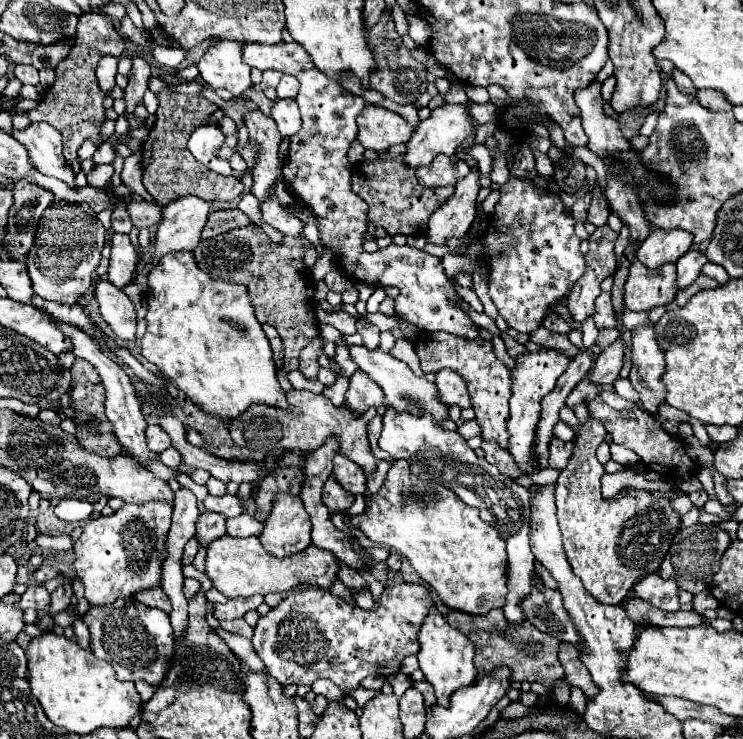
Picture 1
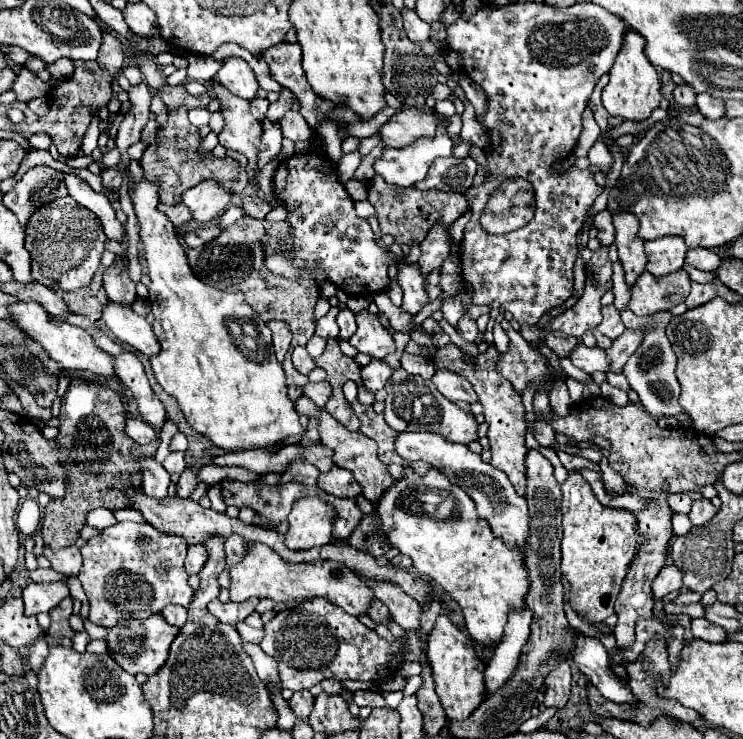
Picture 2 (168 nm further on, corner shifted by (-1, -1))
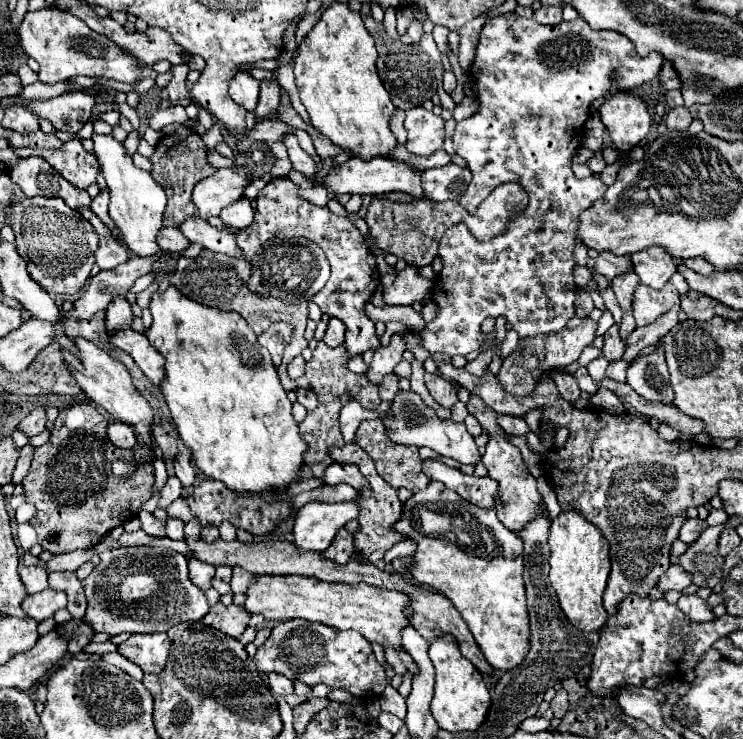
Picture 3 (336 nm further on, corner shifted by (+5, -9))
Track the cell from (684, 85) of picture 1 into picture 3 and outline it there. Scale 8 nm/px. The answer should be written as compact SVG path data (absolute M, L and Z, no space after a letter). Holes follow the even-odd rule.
M678 106L678 108L670 108L666 112L666 126L668 130L686 130L692 122L692 116L690 112L684 108L684 106Z

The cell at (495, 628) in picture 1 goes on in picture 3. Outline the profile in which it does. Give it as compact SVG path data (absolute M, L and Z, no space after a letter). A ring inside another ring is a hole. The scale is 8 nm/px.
M564 688L560 692L556 692L554 700L550 702L550 710L554 710L554 718L562 718L566 714L566 710L568 710L568 694L566 694Z

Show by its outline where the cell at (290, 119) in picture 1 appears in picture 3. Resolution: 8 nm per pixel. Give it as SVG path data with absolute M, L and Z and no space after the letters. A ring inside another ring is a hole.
M286 134L282 142L284 142L284 146L288 148L288 156L290 156L292 168L298 170L298 172L302 172L302 174L308 176L308 178L314 178L318 168L316 168L314 160L302 150L302 146L300 146L298 140L296 140L296 136L294 136L294 134Z

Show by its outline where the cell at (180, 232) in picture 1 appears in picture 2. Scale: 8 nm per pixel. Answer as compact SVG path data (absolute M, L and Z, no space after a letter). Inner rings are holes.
M202 180L198 186L182 194L182 204L186 204L196 222L206 224L216 220L230 204L232 194L226 192L218 180Z

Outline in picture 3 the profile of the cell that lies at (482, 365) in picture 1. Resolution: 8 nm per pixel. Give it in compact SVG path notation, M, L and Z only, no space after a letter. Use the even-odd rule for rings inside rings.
M470 396L466 408L480 422L482 430L488 434L488 444L486 444L482 462L488 468L488 476L498 480L498 484L500 484L500 502L502 504L498 504L498 510L496 510L498 518L506 524L506 528L510 528L512 532L518 532L526 522L530 522L530 520L534 520L534 516L538 516L538 504L540 504L542 496L536 490L536 478L528 472L526 464L522 462L520 450L510 442L506 432L500 428L498 414L492 408L488 408L488 404L484 404L484 400L480 400L480 396Z

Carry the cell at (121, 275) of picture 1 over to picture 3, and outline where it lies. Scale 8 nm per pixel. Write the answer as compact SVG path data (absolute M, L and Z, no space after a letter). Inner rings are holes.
M116 298L106 308L106 328L108 332L118 332L124 328L130 328L132 322L132 308L126 298Z

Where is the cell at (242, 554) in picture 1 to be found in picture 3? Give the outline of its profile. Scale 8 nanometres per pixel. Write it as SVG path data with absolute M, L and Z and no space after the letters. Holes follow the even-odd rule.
M260 574L254 576L252 584L246 590L244 608L252 614L262 614L266 620L290 620L304 618L310 622L322 622L326 626L338 630L358 630L370 642L380 644L400 644L400 630L408 626L402 610L410 604L408 596L384 590L376 586L360 584L344 584L344 582L324 582L310 576L274 576Z

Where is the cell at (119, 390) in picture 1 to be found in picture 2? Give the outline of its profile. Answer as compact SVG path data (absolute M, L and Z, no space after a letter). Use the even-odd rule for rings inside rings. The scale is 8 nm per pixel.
M144 458L138 464L142 466L142 472L144 472L144 484L142 484L142 488L144 488L146 496L164 500L168 496L170 474L154 458Z

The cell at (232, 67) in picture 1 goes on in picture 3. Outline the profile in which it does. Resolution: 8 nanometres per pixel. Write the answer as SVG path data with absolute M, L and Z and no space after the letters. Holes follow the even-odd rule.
M238 72L238 74L230 80L228 86L230 86L230 88L228 88L230 98L232 98L236 104L244 106L248 112L252 112L252 110L256 108L258 90L260 90L260 88L258 88L258 82L256 82L250 74Z

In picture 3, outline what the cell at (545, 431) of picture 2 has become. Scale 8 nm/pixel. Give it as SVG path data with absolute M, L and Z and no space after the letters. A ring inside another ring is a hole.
M500 416L500 426L510 436L526 436L530 432L530 426L526 424L526 420L516 416Z

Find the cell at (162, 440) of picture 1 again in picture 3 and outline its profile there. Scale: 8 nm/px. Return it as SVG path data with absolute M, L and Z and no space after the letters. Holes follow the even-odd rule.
M112 422L112 424L108 424L108 438L118 448L136 448L138 446L134 430L128 424L124 424L124 422Z

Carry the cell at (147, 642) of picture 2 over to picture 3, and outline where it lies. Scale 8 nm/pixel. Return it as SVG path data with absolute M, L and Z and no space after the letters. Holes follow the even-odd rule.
M132 634L118 652L142 668L144 674L158 674L168 658L170 638L166 634Z

